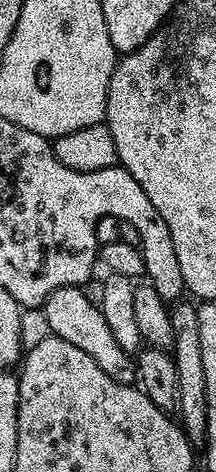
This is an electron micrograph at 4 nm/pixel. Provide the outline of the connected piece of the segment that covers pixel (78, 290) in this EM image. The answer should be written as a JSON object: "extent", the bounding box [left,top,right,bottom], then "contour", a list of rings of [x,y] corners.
{"extent":[43,283,137,385],"contour":[[[73,283],[59,287],[59,291],[45,300],[43,308],[52,336],[72,343],[79,347],[79,351],[87,351],[87,355],[91,355],[91,359],[95,359],[95,363],[99,363],[99,367],[103,367],[103,371],[111,375],[111,379],[124,385],[132,385],[137,381],[136,360],[115,341],[111,327],[107,327],[107,319],[103,319],[101,314],[101,306],[91,303],[81,287]]]}

